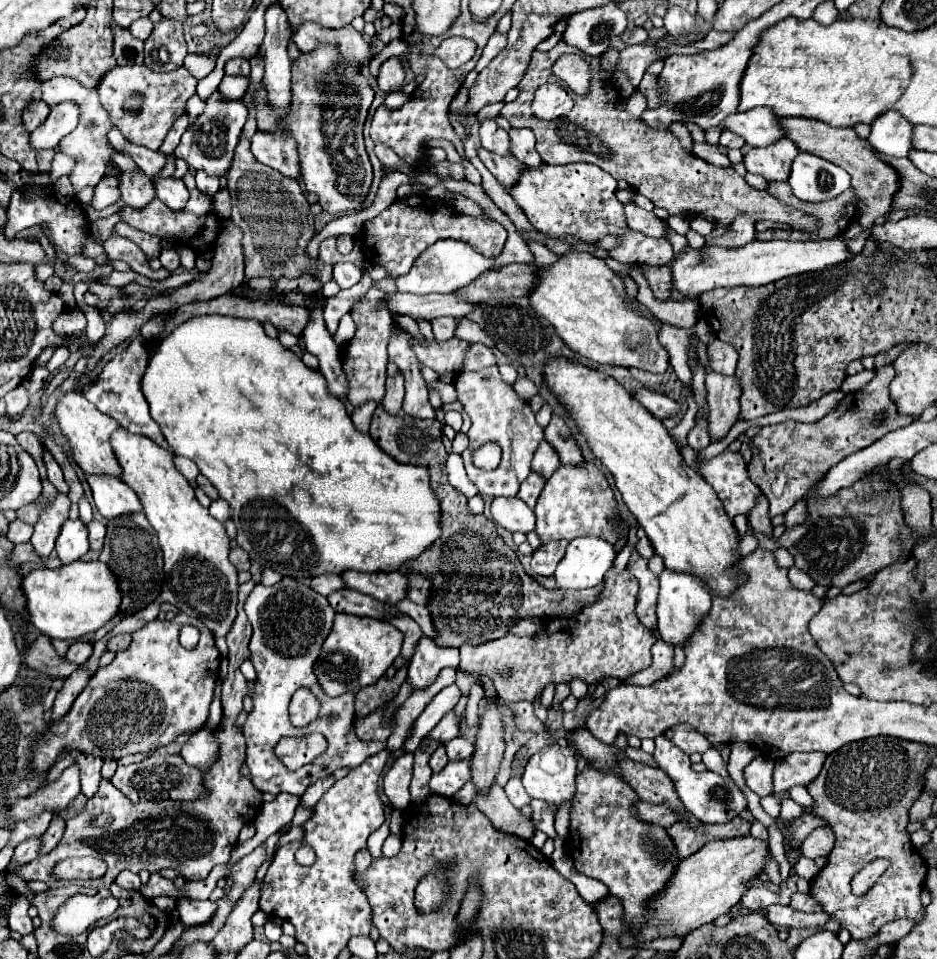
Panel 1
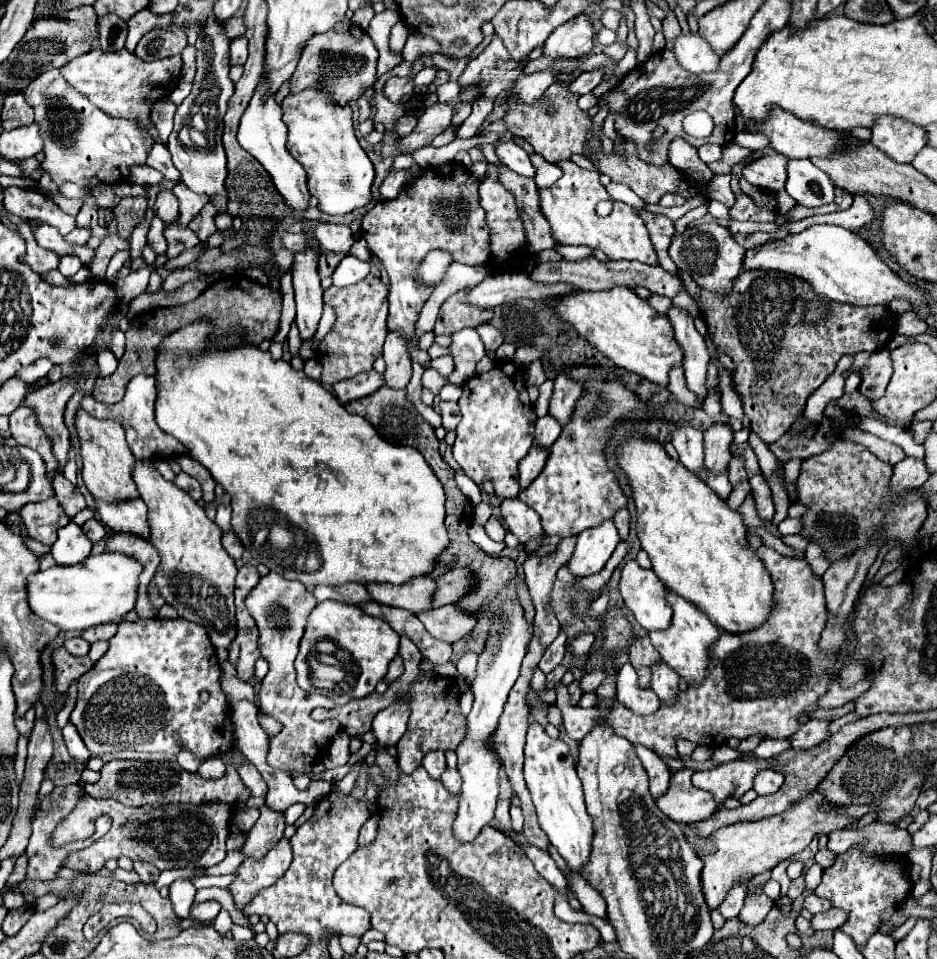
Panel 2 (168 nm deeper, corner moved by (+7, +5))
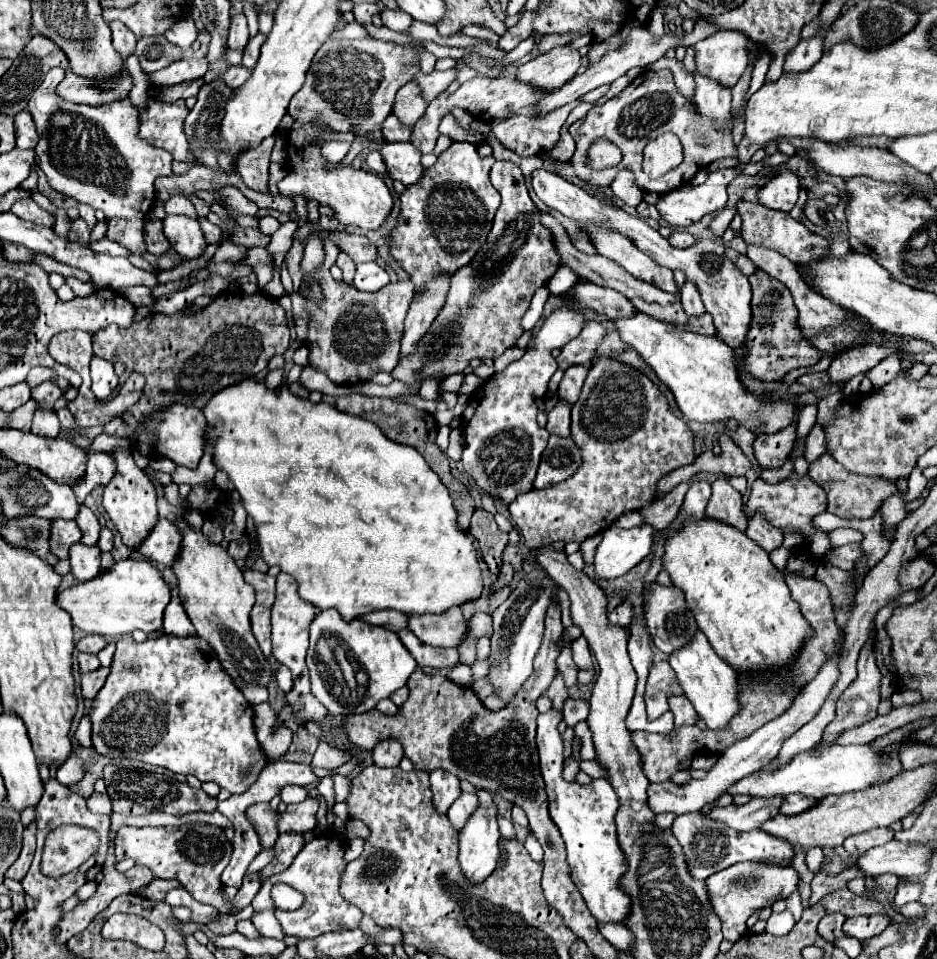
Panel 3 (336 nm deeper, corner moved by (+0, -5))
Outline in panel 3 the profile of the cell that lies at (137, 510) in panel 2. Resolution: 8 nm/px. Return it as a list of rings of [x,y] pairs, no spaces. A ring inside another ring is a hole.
[[[158,519],[152,533],[142,541],[140,547],[136,547],[138,553],[142,553],[146,559],[154,563],[162,563],[166,567],[174,565],[174,559],[178,557],[178,551],[182,549],[182,531],[168,519]]]

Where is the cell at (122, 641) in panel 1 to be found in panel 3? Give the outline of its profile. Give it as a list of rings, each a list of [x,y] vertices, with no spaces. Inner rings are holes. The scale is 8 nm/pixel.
[[[86,635],[86,637],[82,637],[76,643],[76,651],[82,651],[82,653],[98,653],[106,645],[108,643],[104,641],[104,637],[100,637],[100,635]]]

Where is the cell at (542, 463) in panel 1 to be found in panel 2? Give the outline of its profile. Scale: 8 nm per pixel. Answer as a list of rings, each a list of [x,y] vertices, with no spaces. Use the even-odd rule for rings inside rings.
[[[549,415],[541,417],[535,423],[535,441],[533,441],[533,445],[539,445],[541,449],[549,449],[555,443],[555,439],[559,437],[559,433],[561,433],[561,427],[553,417],[549,417]]]

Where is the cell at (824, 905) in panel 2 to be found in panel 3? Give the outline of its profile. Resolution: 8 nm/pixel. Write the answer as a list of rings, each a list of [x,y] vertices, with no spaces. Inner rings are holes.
[[[832,913],[826,915],[820,925],[818,925],[818,933],[822,939],[826,939],[828,943],[836,943],[836,939],[846,937],[846,933],[842,931],[842,915],[840,913]]]

